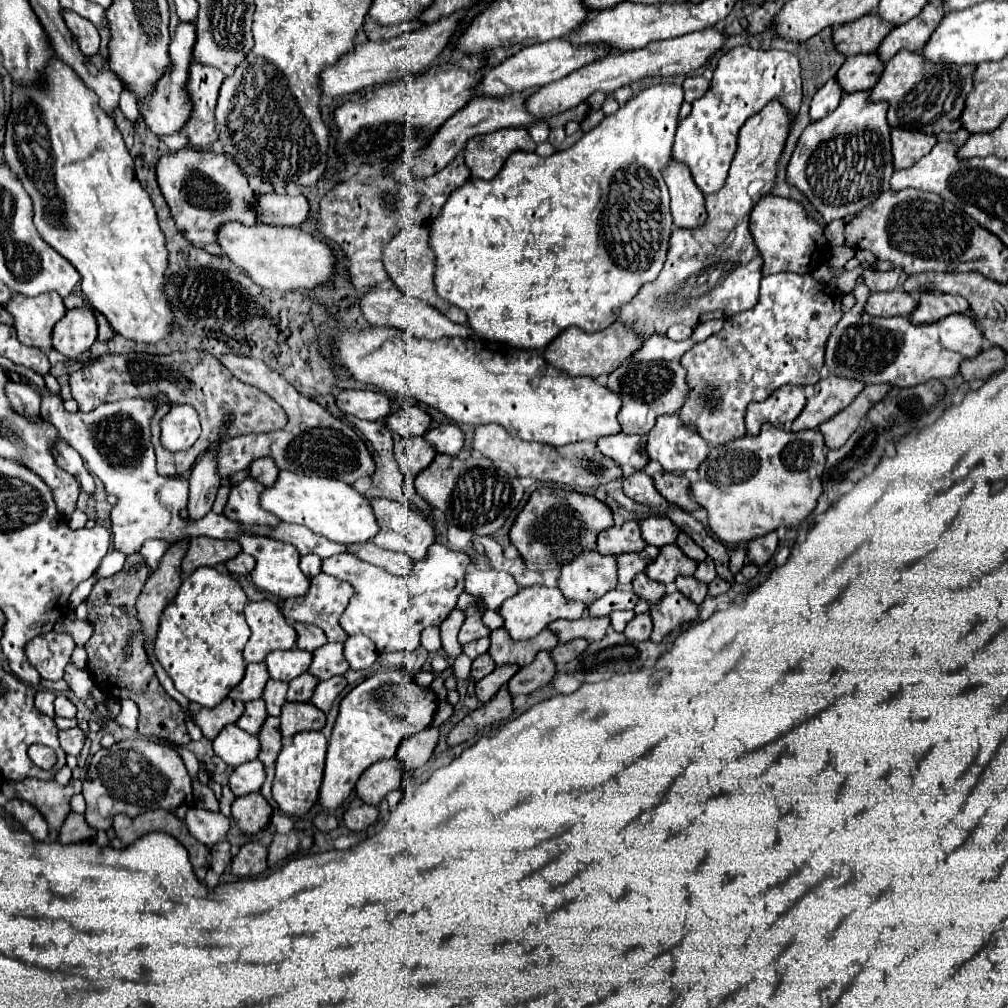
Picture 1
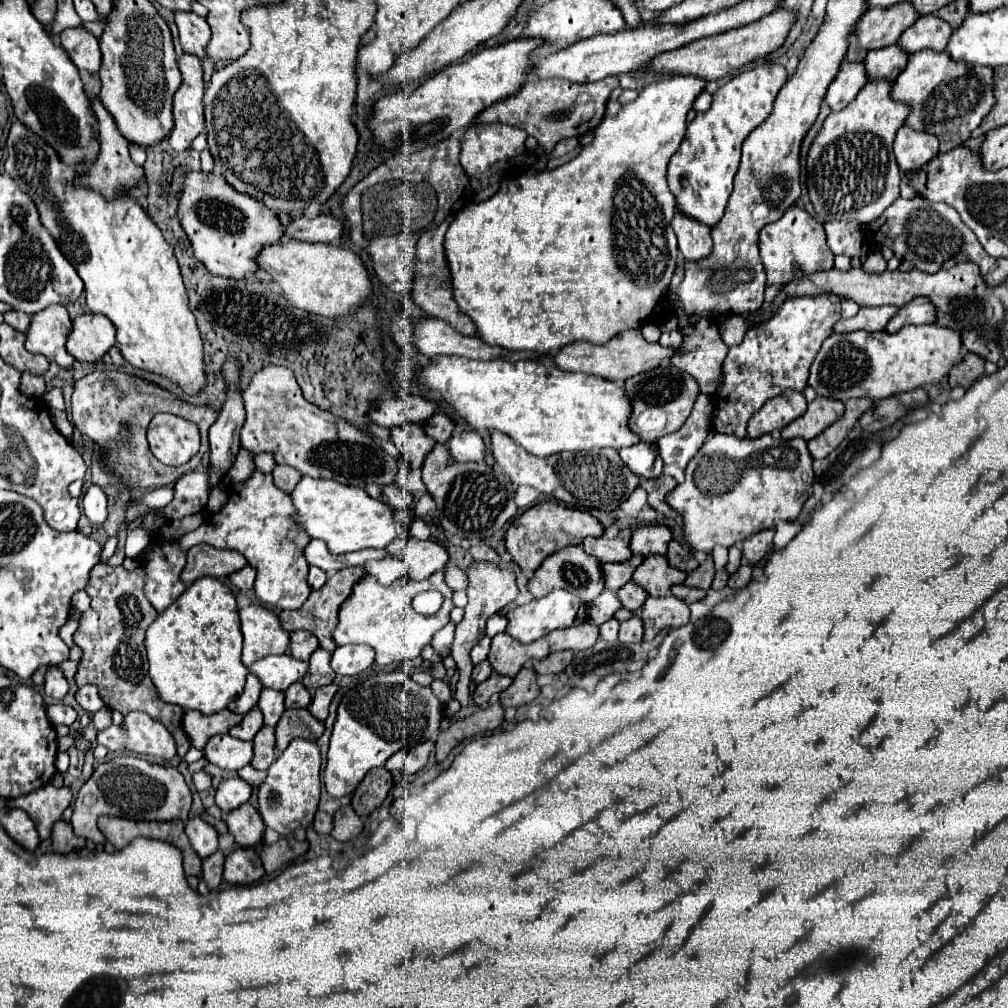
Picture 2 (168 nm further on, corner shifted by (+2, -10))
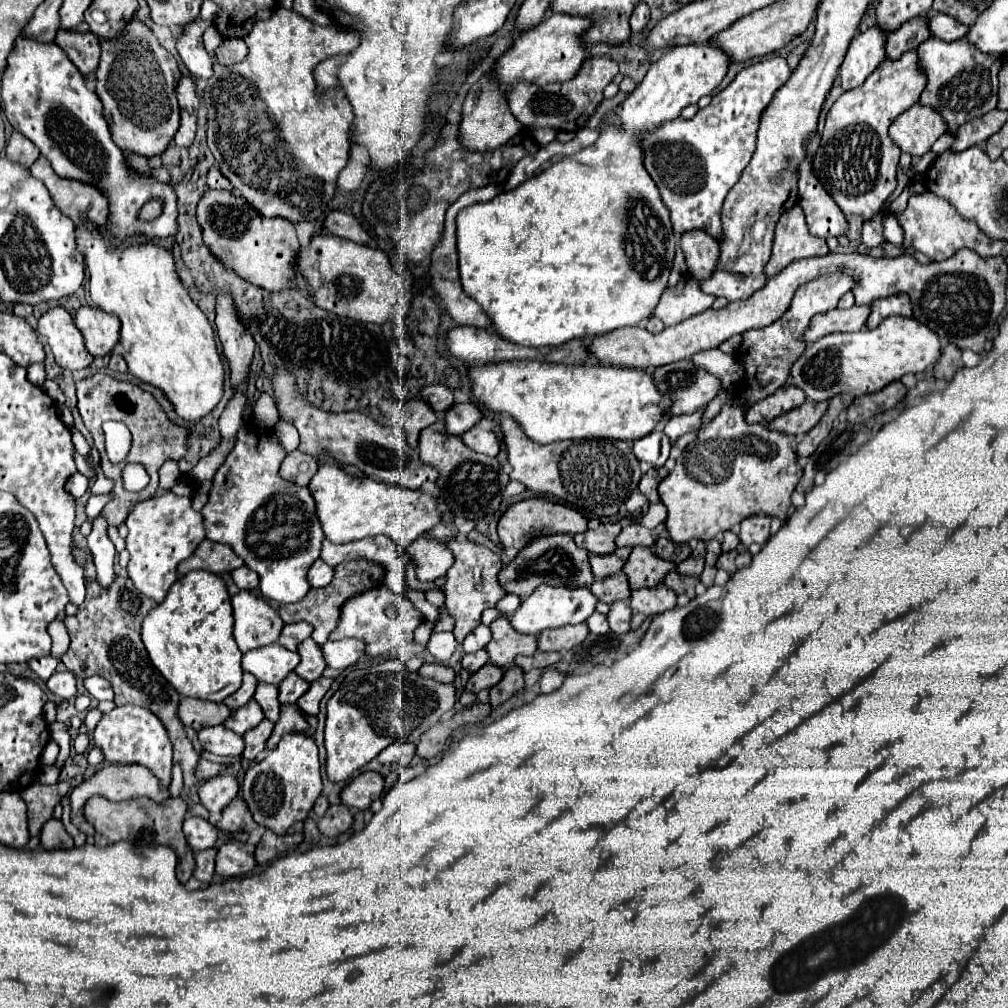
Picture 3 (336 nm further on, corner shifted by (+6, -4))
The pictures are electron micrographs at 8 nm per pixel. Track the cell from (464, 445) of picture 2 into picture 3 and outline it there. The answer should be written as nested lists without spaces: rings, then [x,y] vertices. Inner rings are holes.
[[[475,426],[467,434],[463,434],[461,438],[475,452],[483,452],[487,456],[497,456],[499,454],[499,440],[497,440],[495,432],[489,432],[489,430],[483,430],[483,428]]]

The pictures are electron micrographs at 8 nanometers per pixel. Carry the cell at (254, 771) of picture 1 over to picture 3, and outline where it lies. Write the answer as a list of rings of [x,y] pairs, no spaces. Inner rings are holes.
[[[215,776],[199,784],[197,794],[199,794],[201,804],[211,814],[217,814],[235,798],[237,790],[239,790],[239,784],[233,776]]]

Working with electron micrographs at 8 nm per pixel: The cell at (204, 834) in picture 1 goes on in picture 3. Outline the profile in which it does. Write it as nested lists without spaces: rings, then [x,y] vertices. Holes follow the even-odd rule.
[[[187,816],[183,822],[183,832],[185,838],[189,842],[189,846],[199,852],[199,850],[207,850],[215,846],[217,840],[217,828],[211,826],[205,818],[197,818],[197,816]]]

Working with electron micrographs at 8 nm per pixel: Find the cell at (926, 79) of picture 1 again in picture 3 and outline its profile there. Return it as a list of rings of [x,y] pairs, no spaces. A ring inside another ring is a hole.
[[[929,38],[927,42],[919,44],[917,52],[919,62],[927,72],[927,86],[919,102],[941,112],[951,132],[955,132],[963,122],[979,118],[997,106],[997,74],[1003,66],[1003,56],[983,54],[967,38],[959,38],[955,42]]]

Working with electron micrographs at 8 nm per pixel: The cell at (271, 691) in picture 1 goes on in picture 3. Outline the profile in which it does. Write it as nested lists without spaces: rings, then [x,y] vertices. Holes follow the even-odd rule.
[[[259,684],[253,698],[261,704],[261,708],[263,708],[263,712],[265,712],[265,718],[269,718],[271,722],[277,722],[277,720],[279,720],[281,704],[279,704],[279,700],[277,700],[277,688],[275,688],[275,686]]]

